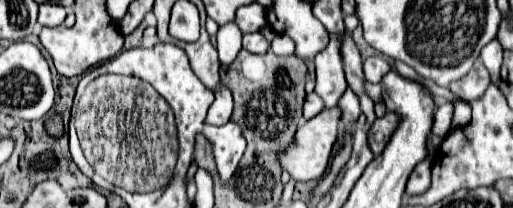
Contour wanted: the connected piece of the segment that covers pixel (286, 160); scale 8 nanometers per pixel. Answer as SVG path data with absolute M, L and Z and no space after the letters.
M339 108L321 110L317 116L303 122L295 132L293 142L277 156L281 168L287 170L291 174L291 178L297 182L319 180L325 174L327 164L331 160L331 150L333 150L333 144L337 138L337 124L339 124Z

